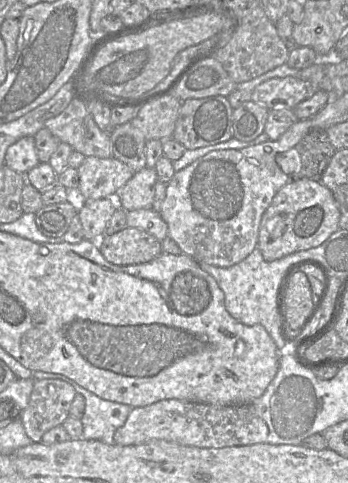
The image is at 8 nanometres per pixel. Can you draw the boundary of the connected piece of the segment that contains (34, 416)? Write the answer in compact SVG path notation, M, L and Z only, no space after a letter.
M34 380L30 401L21 413L24 429L32 442L41 442L47 431L63 424L76 393L63 380Z

